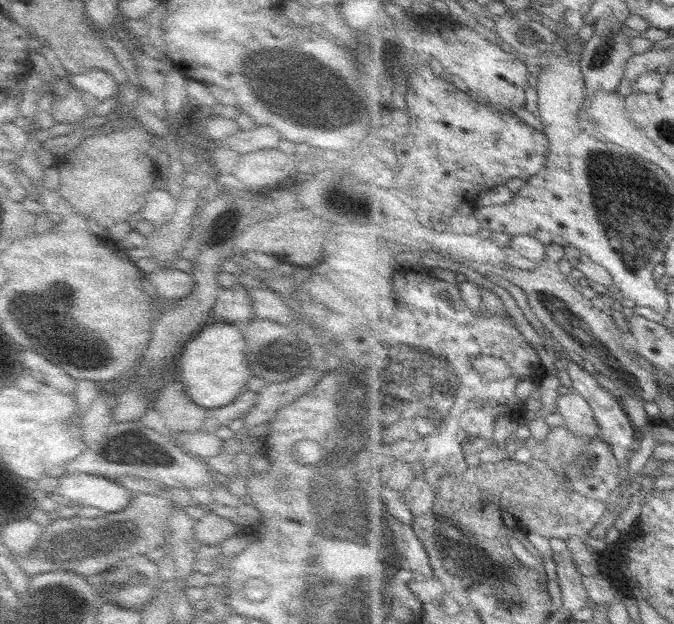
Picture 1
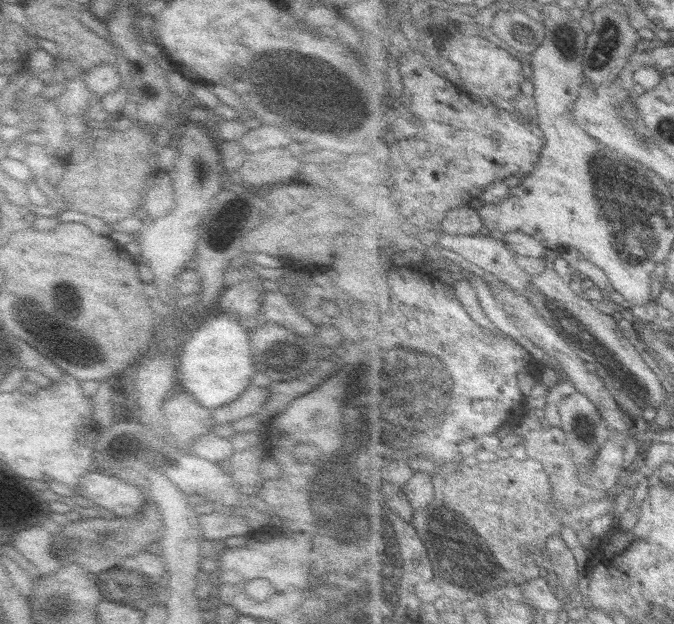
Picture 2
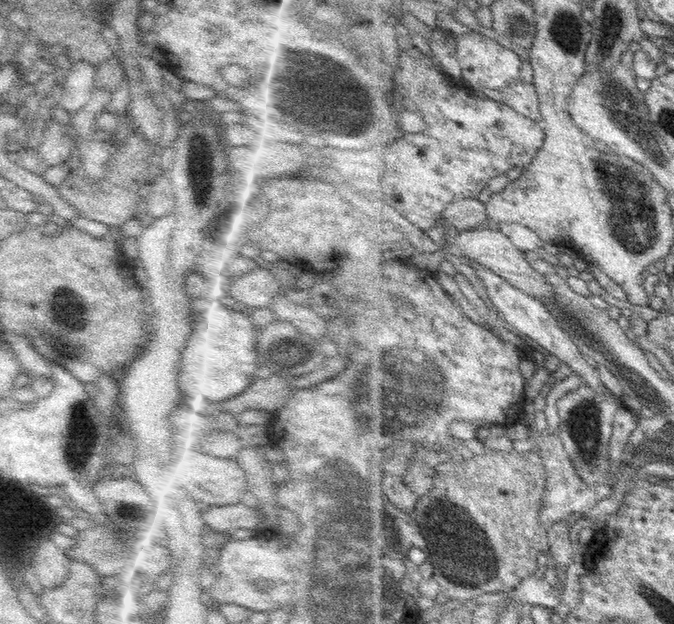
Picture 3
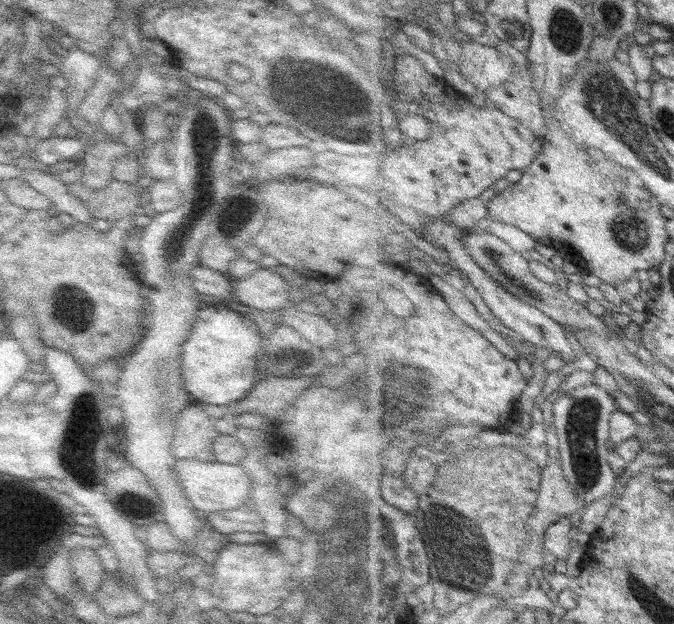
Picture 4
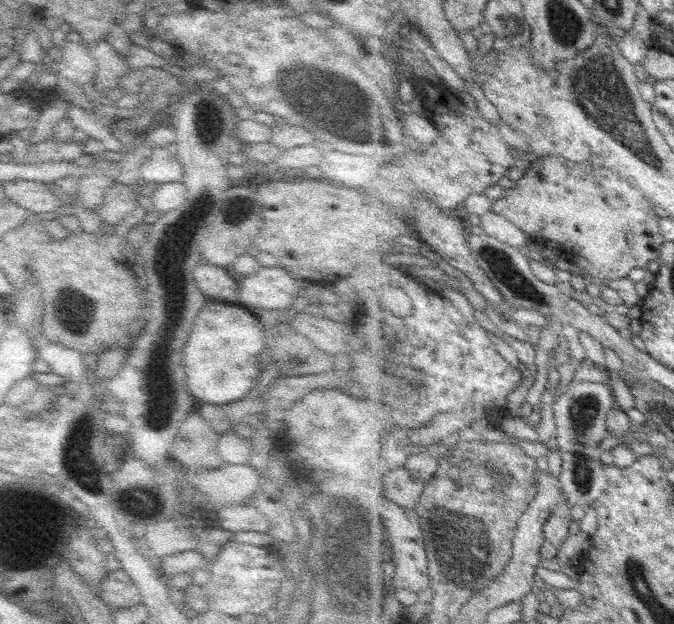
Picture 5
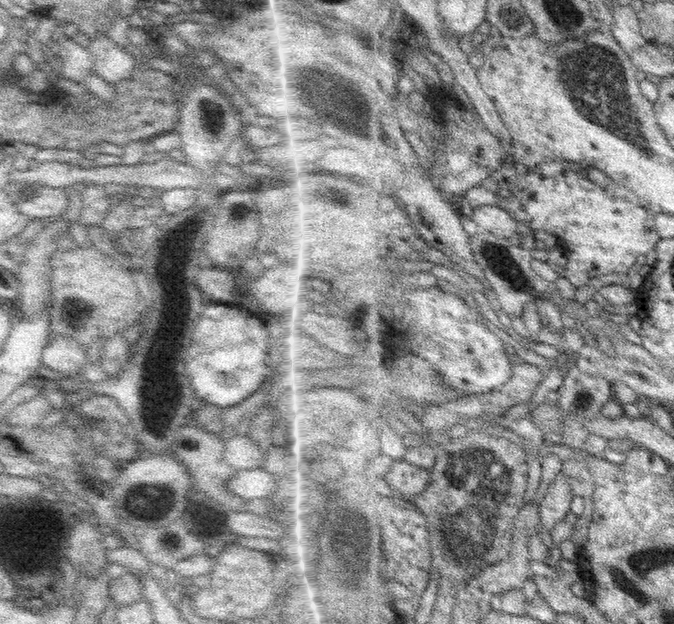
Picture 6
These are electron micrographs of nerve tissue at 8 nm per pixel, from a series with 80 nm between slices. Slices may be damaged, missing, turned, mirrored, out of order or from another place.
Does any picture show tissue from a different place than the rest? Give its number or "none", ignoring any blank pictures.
none

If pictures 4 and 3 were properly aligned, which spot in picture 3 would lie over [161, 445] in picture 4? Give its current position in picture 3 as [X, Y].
[160, 450]

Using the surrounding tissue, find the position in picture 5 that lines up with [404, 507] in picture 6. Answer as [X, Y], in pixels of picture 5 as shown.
[405, 512]

